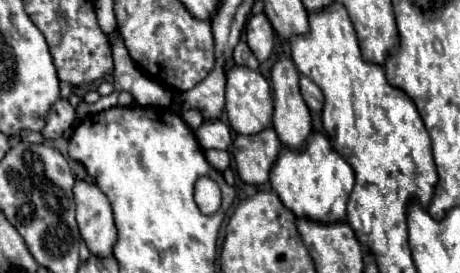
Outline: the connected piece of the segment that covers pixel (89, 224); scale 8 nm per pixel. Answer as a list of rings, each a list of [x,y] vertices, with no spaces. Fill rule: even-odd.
[[[82,179],[74,183],[76,221],[80,235],[92,255],[110,255],[116,243],[116,227],[108,197],[94,185]]]

